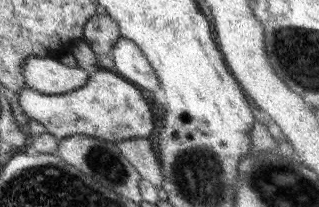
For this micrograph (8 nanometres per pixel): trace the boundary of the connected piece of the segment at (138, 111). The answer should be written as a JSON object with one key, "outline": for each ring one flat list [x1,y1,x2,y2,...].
{"outline":[[105,68,89,76,85,86,66,94,47,95,21,86,19,105,30,119,45,126,47,133,60,140,75,134,99,138,105,142,145,138,155,130,152,107,133,83]]}

